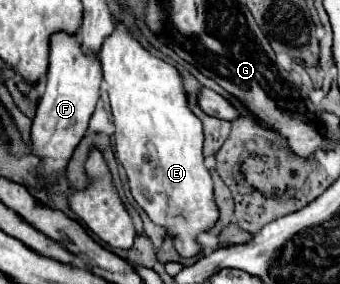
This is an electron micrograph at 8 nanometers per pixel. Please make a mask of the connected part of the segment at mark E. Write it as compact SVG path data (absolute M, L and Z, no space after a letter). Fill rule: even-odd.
M117 25L113 35L103 43L99 59L113 113L115 155L129 177L131 195L153 223L167 229L167 233L173 237L173 247L181 257L197 257L201 253L197 237L201 233L207 233L217 223L219 209L213 197L211 175L203 165L201 121L191 113L187 105L183 79L173 65L147 53L123 25Z

